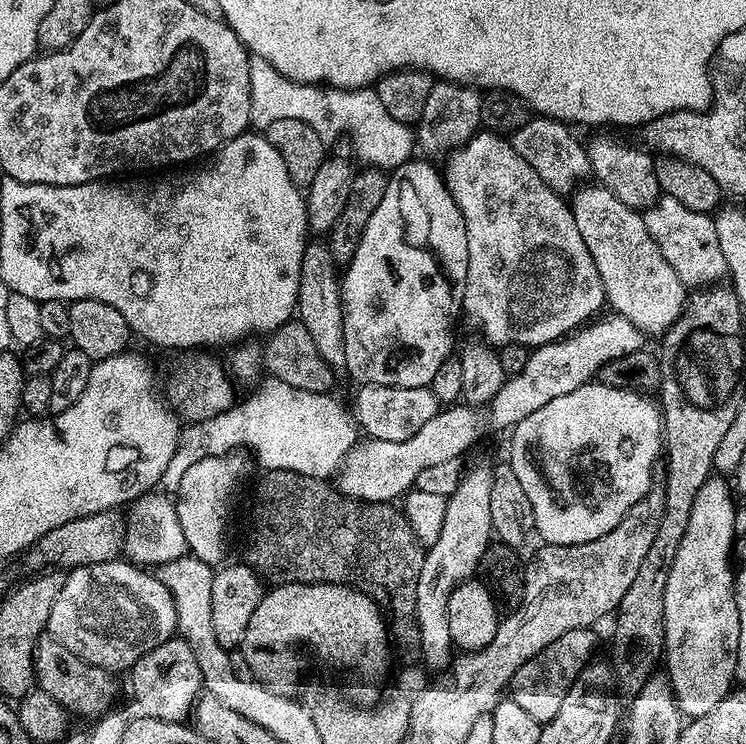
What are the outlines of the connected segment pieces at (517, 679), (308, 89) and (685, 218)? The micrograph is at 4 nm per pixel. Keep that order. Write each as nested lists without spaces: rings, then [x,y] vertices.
[[[592,628],[566,630],[562,638],[550,642],[546,650],[534,654],[530,662],[526,662],[514,674],[510,685],[510,698],[530,714],[542,726],[548,724],[558,714],[558,706],[562,706],[562,698],[569,684],[593,659],[592,651],[596,648],[596,636]]]
[[[252,56],[248,65],[250,66],[250,118],[253,129],[266,130],[270,122],[278,122],[281,118],[298,118],[298,122],[306,122],[306,126],[310,126],[310,130],[314,130],[314,134],[318,134],[325,142],[331,141],[331,136],[345,132],[349,142],[352,143],[351,155],[357,161],[360,159],[361,165],[391,170],[413,159],[412,147],[415,149],[418,144],[413,129],[409,125],[398,122],[398,118],[391,116],[382,107],[375,87],[329,88],[326,84],[299,84],[288,80],[278,70],[274,70],[274,66],[270,66],[270,62],[266,62],[261,56]]]
[[[661,195],[643,213],[643,218],[646,230],[650,230],[650,238],[654,238],[658,250],[662,250],[662,258],[674,266],[674,274],[678,274],[678,278],[689,289],[712,286],[725,279],[728,270],[726,258],[722,258],[722,250],[716,241],[716,222],[709,213],[686,210],[682,202]]]

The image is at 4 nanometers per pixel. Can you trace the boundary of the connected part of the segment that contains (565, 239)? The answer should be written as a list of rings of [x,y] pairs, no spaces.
[[[481,130],[471,136],[461,148],[451,149],[446,159],[448,159],[448,165],[443,165],[442,168],[444,182],[448,185],[458,210],[462,210],[462,218],[466,222],[468,269],[462,304],[466,312],[476,319],[477,326],[484,331],[483,339],[492,346],[521,344],[531,350],[539,348],[542,344],[551,344],[553,340],[559,340],[568,333],[576,331],[585,322],[591,321],[601,311],[599,308],[605,307],[604,287],[602,278],[598,278],[598,266],[594,266],[594,258],[590,258],[590,250],[586,250],[586,242],[582,242],[582,234],[578,234],[578,222],[574,222],[569,201],[561,193],[550,190],[550,186],[546,186],[546,182],[542,182],[542,178],[538,178],[538,174],[534,174],[534,169],[522,159],[522,154],[514,150],[511,139],[503,135]]]

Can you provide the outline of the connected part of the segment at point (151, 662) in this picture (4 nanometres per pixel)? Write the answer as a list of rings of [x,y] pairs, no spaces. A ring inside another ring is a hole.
[[[173,638],[162,642],[162,646],[154,646],[154,650],[147,652],[130,669],[132,675],[132,696],[136,699],[139,711],[150,718],[159,720],[174,720],[184,722],[191,717],[192,709],[196,707],[197,700],[202,695],[204,679],[198,670],[198,658],[194,658],[194,650],[182,638]]]

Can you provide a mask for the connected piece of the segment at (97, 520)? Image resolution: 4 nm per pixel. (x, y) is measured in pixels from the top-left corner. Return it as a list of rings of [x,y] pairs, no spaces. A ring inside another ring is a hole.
[[[113,510],[74,518],[74,522],[66,522],[66,526],[42,534],[42,538],[35,540],[32,547],[23,553],[22,560],[30,567],[36,568],[32,570],[48,570],[53,566],[71,570],[115,560],[121,555],[124,547],[125,521],[120,514],[119,511]]]

